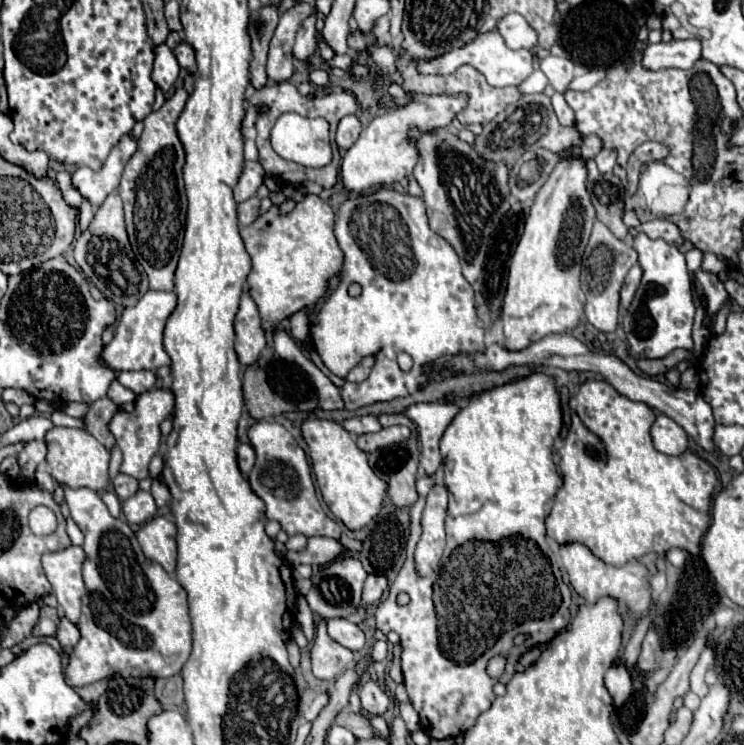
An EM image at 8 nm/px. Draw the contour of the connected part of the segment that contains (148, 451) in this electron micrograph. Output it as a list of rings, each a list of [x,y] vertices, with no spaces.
[[[152,389],[146,391],[142,395],[138,395],[136,403],[134,403],[134,411],[126,413],[126,411],[118,411],[112,421],[108,423],[108,429],[112,431],[116,445],[122,451],[122,465],[120,465],[120,473],[126,473],[134,479],[144,479],[148,477],[148,463],[154,457],[154,453],[158,451],[160,445],[160,423],[172,413],[174,407],[174,397],[170,391],[162,391],[162,389]]]

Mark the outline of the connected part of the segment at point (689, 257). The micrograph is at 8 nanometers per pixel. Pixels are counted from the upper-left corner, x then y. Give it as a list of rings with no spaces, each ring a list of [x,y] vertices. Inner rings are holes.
[[[690,249],[690,251],[686,253],[686,263],[688,263],[688,269],[690,269],[690,271],[696,271],[696,269],[700,267],[702,259],[704,259],[704,253],[702,253],[700,249]]]

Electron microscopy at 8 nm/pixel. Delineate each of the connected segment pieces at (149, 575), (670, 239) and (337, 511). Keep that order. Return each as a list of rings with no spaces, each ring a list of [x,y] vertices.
[[[64,487],[64,497],[70,509],[70,517],[76,521],[80,531],[86,533],[86,543],[82,545],[86,551],[86,561],[82,565],[86,597],[82,597],[82,615],[76,623],[80,631],[80,641],[72,649],[68,665],[64,667],[66,683],[78,689],[102,679],[114,679],[114,675],[156,679],[180,673],[192,649],[188,601],[184,587],[176,581],[174,575],[164,571],[162,565],[144,557],[128,521],[112,517],[96,491]]]
[[[654,219],[654,221],[642,223],[640,227],[632,227],[630,235],[636,235],[638,231],[644,231],[650,239],[664,239],[666,243],[676,245],[676,247],[684,245],[684,237],[682,237],[678,225],[674,225],[672,221],[666,221],[666,219]]]
[[[328,419],[304,421],[302,437],[308,445],[312,471],[326,505],[348,529],[362,529],[380,511],[382,499],[386,495],[386,483],[382,483],[382,479],[374,475],[368,465],[366,453],[358,449],[352,435],[340,423]]]

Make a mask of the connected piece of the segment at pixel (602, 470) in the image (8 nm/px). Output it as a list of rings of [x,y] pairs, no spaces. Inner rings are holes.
[[[584,381],[580,391],[570,399],[570,407],[578,415],[572,415],[568,437],[558,451],[562,487],[554,497],[550,515],[546,517],[548,535],[558,543],[584,543],[598,559],[616,567],[630,559],[638,559],[648,551],[666,553],[668,549],[680,547],[688,553],[698,553],[700,539],[710,525],[708,509],[718,483],[714,467],[690,451],[674,457],[656,451],[650,437],[650,425],[656,419],[654,411],[646,403],[626,399],[606,381]]]

